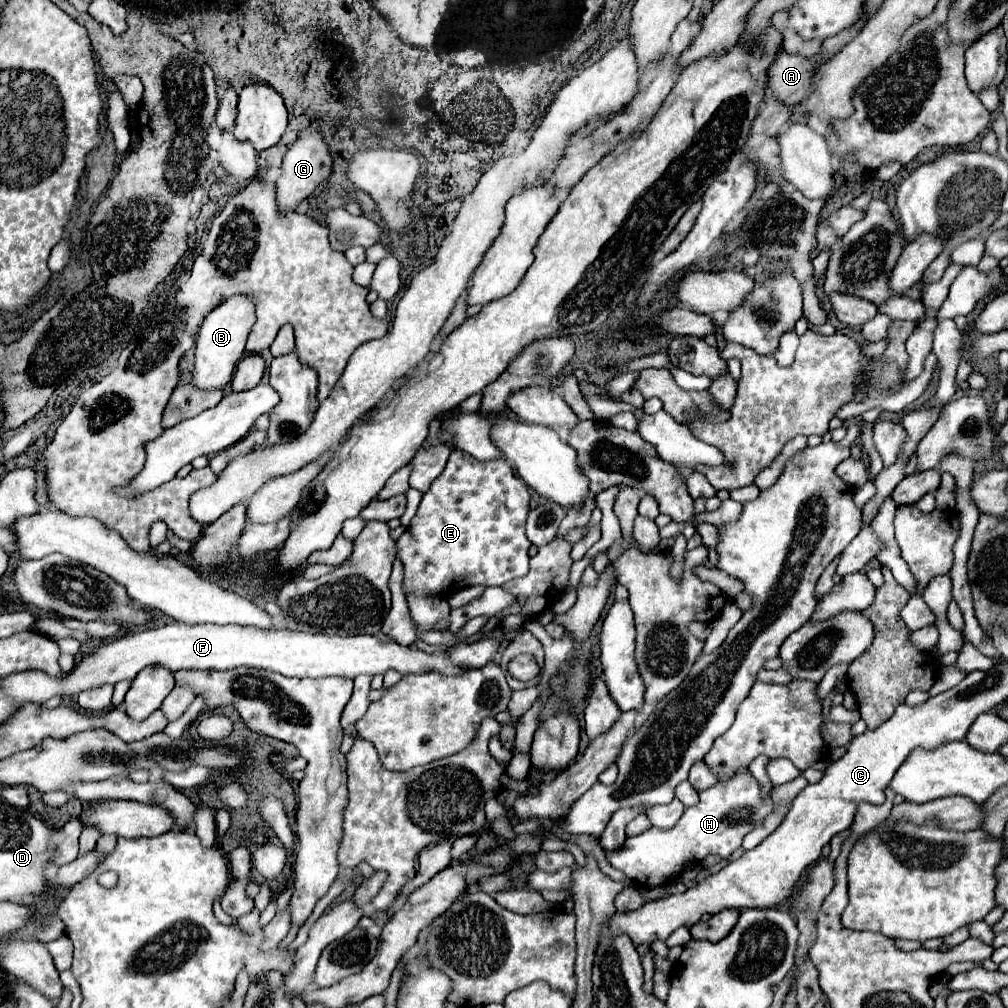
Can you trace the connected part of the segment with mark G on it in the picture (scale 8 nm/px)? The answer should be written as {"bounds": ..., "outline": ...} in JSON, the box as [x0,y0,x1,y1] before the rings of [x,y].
{"bounds":[277,130,333,212],"outline":[[[305,130],[301,138],[287,150],[283,156],[283,166],[281,166],[281,176],[277,180],[277,204],[281,212],[295,210],[301,200],[305,200],[321,182],[327,182],[331,176],[333,160],[329,154],[329,146],[323,140],[323,134],[317,130]]]}

